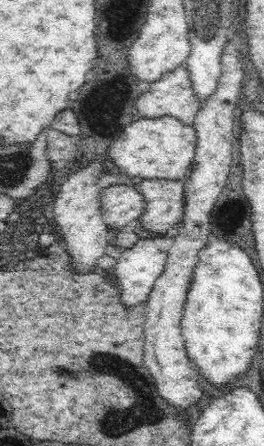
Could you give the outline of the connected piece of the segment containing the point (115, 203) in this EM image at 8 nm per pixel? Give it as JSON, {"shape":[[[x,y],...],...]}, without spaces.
{"shape":[[[128,184],[112,185],[101,192],[100,208],[102,216],[110,228],[122,228],[129,222],[141,220],[145,212],[146,199],[144,195]]]}

